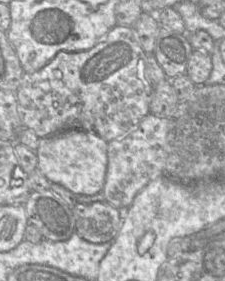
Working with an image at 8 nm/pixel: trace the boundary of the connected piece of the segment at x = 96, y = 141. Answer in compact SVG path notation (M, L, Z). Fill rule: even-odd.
M66 130L40 138L36 150L38 169L51 182L80 195L102 192L108 164L108 142L93 132Z

